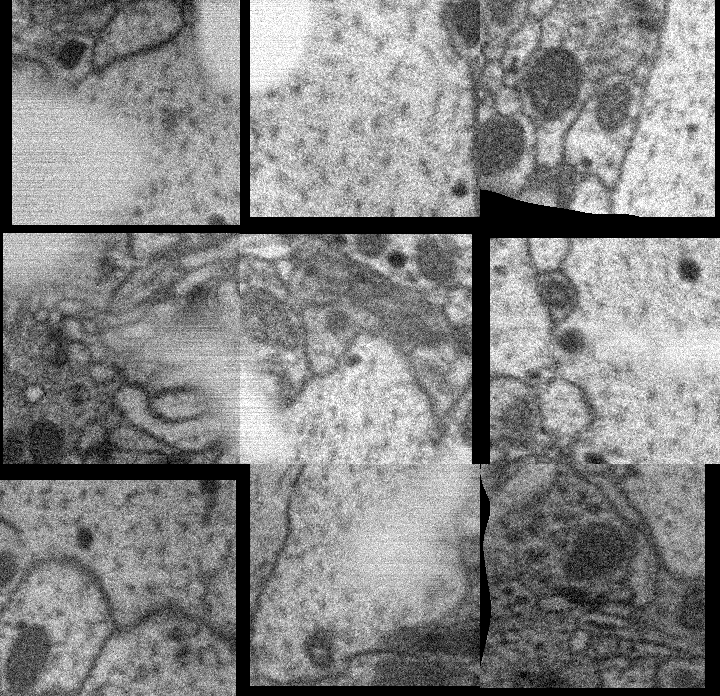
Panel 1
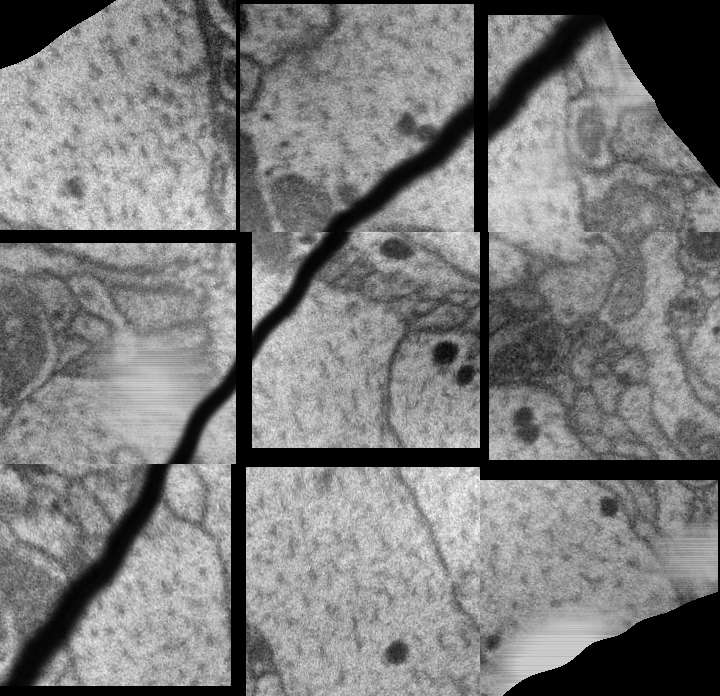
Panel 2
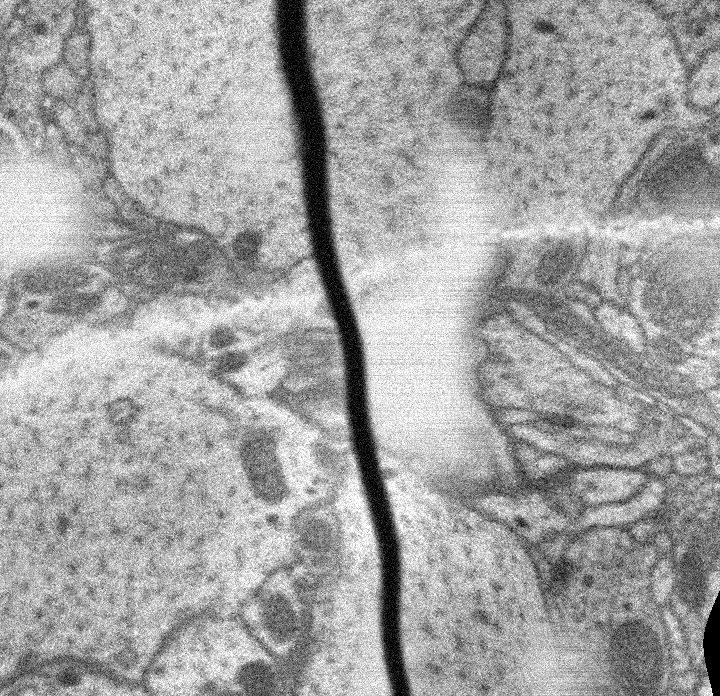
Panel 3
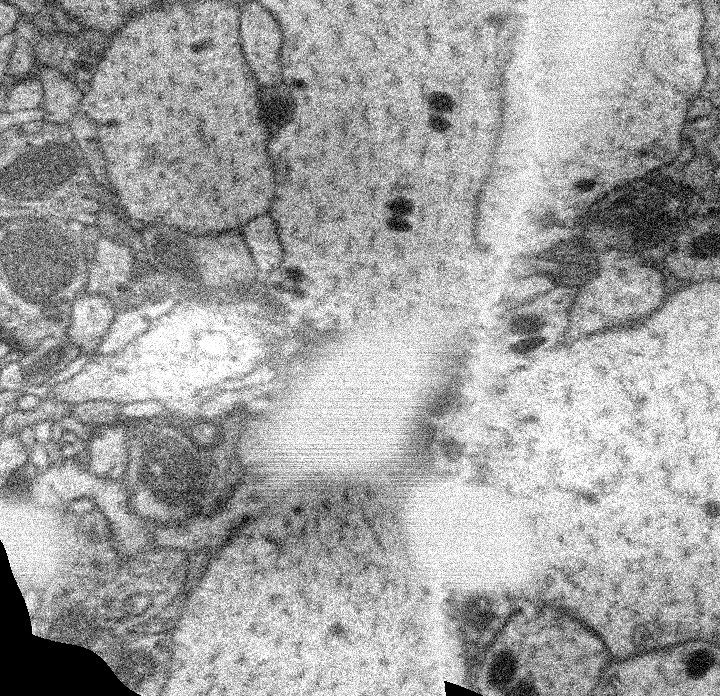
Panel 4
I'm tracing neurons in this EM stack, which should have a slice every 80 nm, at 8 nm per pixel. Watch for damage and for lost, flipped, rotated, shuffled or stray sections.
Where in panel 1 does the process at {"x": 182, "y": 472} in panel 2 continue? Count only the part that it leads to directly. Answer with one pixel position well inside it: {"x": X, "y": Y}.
{"x": 567, "y": 412}

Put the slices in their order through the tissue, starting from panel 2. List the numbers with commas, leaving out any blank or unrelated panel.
2, 4, 3, 1

